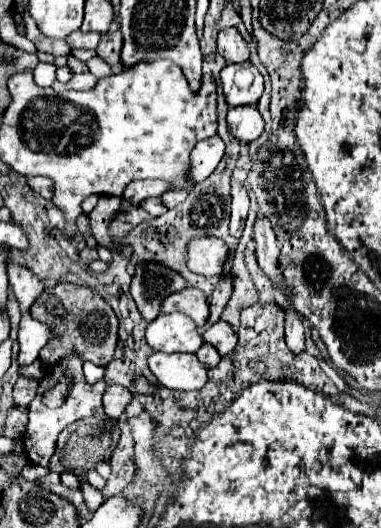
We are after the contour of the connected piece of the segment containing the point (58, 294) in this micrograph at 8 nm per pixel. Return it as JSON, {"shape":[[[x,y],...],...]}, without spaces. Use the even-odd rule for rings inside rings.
{"shape":[[[72,283],[48,285],[30,311],[38,321],[48,323],[54,333],[60,331],[60,339],[48,341],[40,351],[42,363],[60,363],[68,355],[78,355],[84,363],[90,361],[98,367],[106,367],[112,361],[118,341],[118,319],[112,307],[108,307],[108,303],[104,303],[104,299],[92,289]]]}

